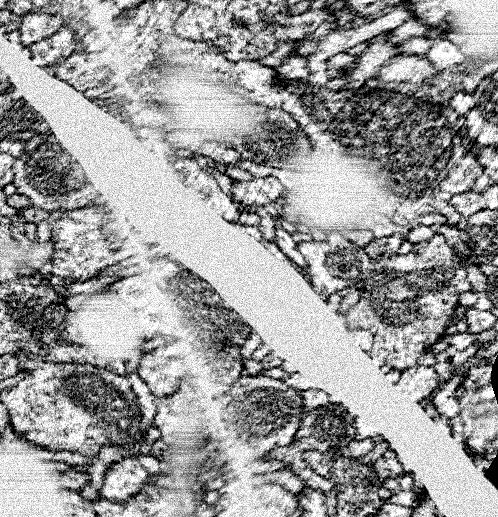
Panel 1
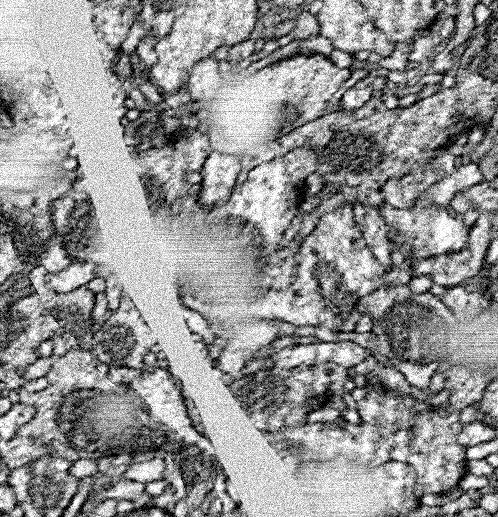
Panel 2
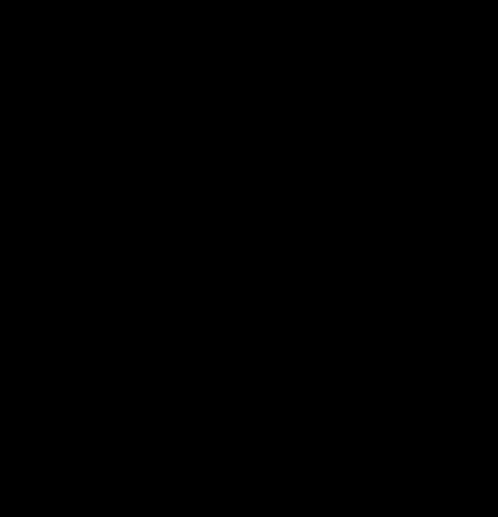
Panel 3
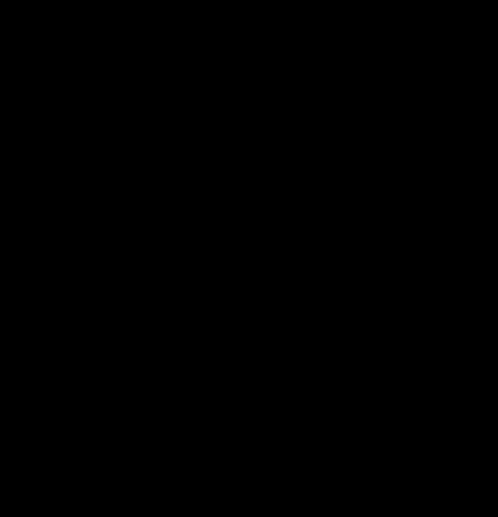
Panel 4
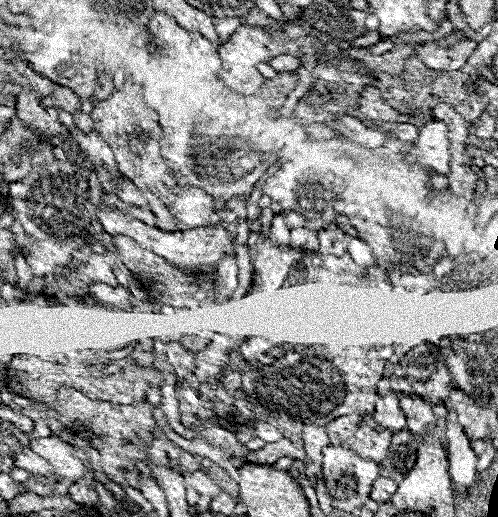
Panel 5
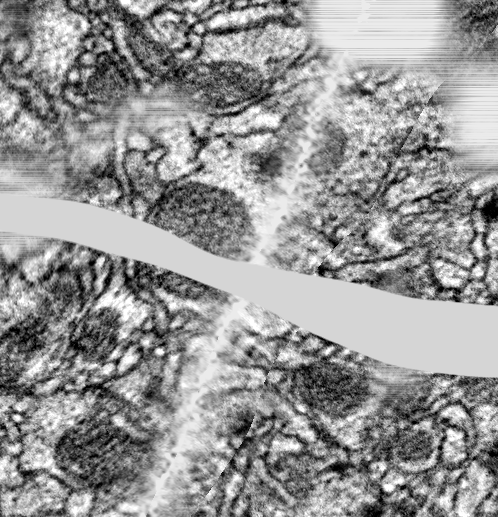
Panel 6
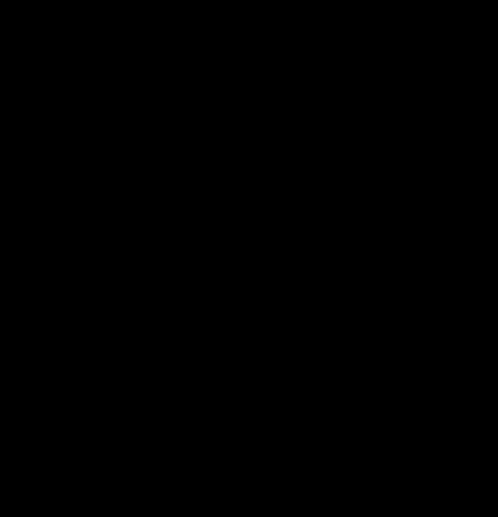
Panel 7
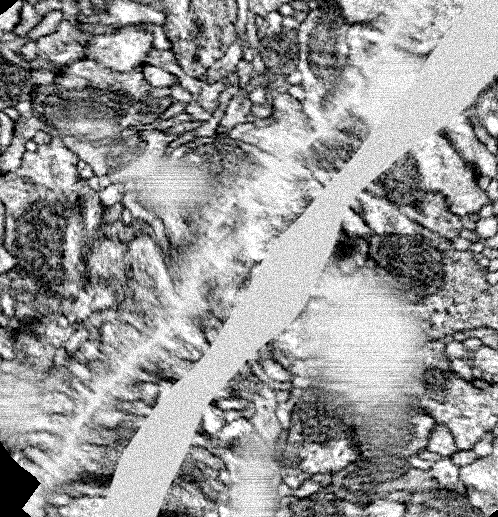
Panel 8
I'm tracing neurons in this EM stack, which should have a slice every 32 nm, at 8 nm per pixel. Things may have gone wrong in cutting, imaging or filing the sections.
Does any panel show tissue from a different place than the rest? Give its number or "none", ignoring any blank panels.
none

